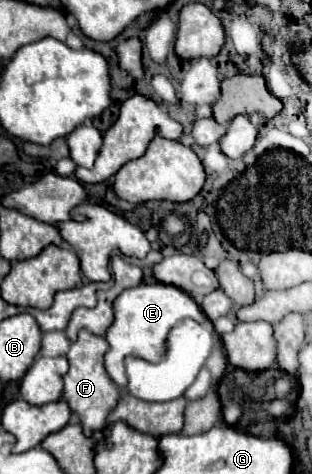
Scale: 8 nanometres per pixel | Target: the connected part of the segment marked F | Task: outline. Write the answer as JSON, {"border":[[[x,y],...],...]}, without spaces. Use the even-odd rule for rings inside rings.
{"border":[[[79,331],[77,341],[71,343],[71,349],[67,353],[69,359],[69,371],[63,375],[65,389],[63,389],[63,399],[67,401],[69,409],[79,417],[83,433],[91,437],[93,431],[105,429],[105,419],[109,411],[117,405],[119,401],[119,387],[107,377],[107,371],[103,367],[103,357],[107,353],[107,341],[105,337],[97,337],[89,331]]]}

